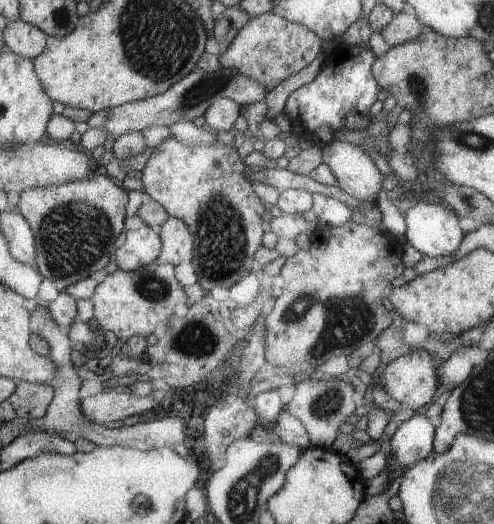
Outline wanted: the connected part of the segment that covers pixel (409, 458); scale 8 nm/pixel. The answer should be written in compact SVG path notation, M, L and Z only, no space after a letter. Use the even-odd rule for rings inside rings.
M422 414L402 422L390 437L390 454L395 462L409 467L431 453L435 427Z

